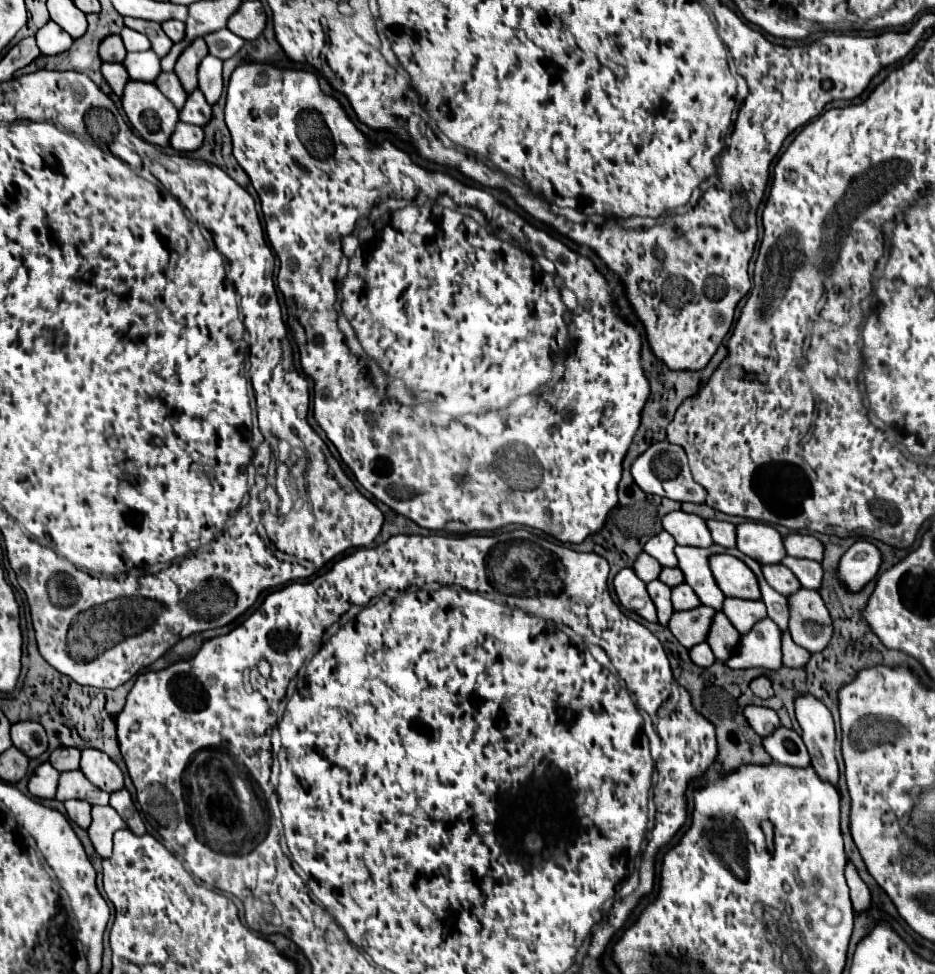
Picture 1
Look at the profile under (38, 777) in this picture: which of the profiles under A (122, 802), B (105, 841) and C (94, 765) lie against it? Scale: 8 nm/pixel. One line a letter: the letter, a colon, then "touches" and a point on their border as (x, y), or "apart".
A: apart
B: apart
C: apart

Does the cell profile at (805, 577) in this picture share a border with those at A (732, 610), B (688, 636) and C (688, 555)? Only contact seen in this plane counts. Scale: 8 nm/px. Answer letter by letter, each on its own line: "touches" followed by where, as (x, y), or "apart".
A: apart
B: apart
C: apart

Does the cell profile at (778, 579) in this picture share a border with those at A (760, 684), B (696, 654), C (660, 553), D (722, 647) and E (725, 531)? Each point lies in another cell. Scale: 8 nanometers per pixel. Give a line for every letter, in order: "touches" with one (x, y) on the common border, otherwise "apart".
A: apart
B: apart
C: apart
D: apart
E: apart

